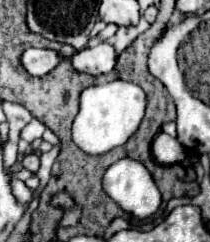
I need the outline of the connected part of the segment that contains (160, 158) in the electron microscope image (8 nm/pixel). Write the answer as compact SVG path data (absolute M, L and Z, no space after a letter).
M159 133L153 139L153 157L157 163L161 165L177 165L187 157L187 151L183 149L183 145L179 145L179 141L167 133Z

